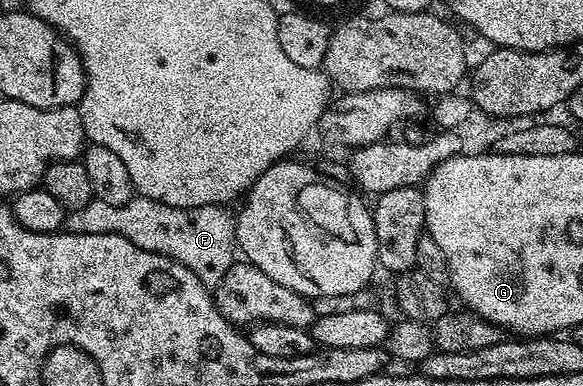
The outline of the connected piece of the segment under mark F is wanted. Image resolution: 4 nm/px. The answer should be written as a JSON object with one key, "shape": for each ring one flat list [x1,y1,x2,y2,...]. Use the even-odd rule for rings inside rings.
{"shape":[[134,196,121,206,102,204,102,200,93,198,90,204,65,213,63,229,69,234,121,234,138,248,152,250,156,254,165,254,168,258,181,262,183,266,190,268,190,272,194,272,194,276,202,280,204,286,215,288,219,286,222,276,226,276,226,272,238,258,236,218,228,215,226,211,224,206,195,206,183,210,139,196]]}

